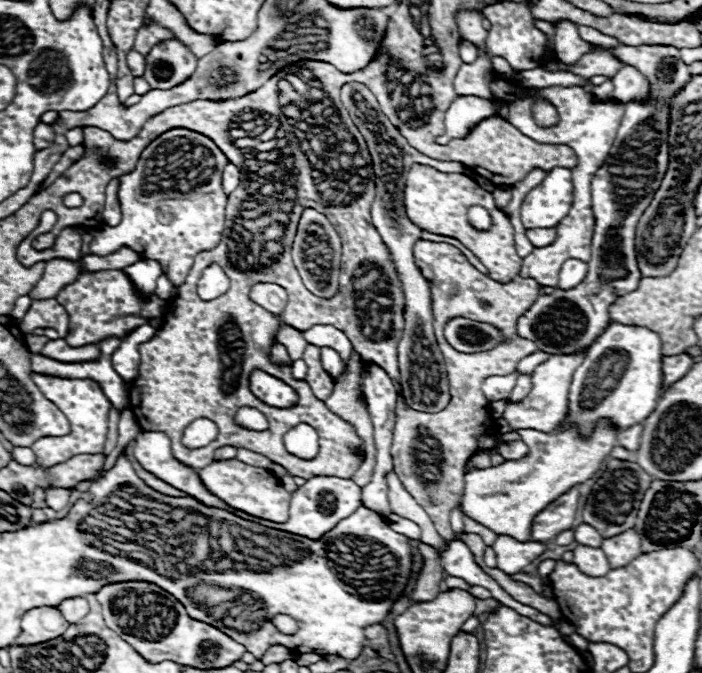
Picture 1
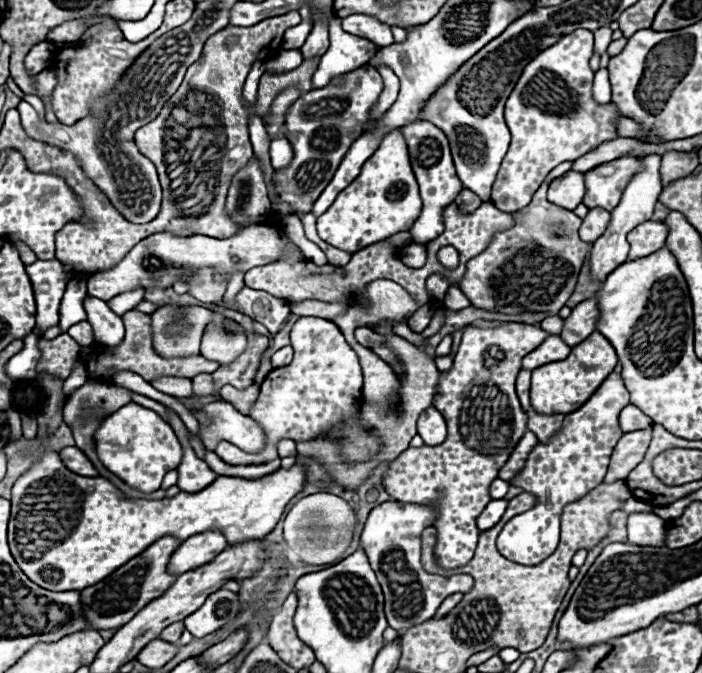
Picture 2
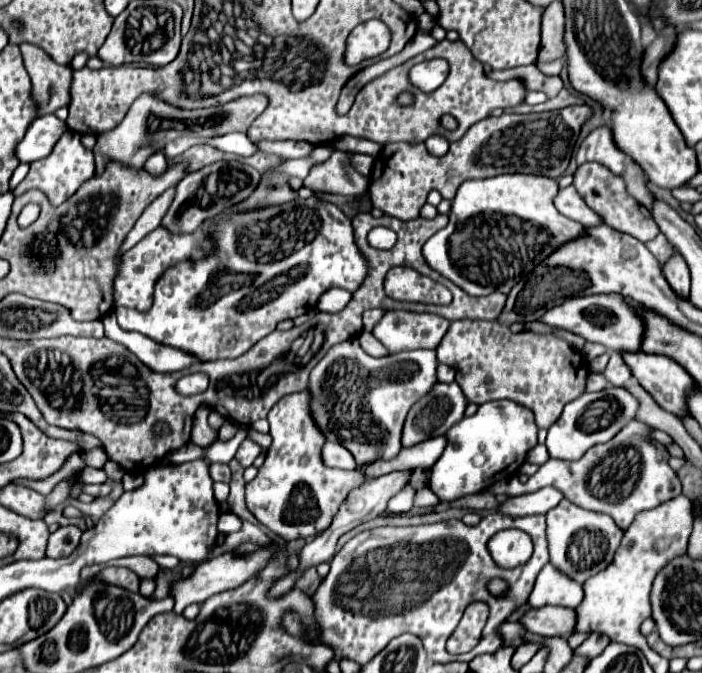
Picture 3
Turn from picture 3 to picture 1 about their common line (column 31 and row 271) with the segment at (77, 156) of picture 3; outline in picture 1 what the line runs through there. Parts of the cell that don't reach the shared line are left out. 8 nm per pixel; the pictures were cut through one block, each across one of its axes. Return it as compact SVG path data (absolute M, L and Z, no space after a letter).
M172 128L164 132L156 140L152 140L138 158L138 164L132 172L118 178L118 200L122 210L120 226L103 225L94 232L94 240L90 243L90 254L104 256L120 246L130 246L142 258L152 258L162 264L164 274L172 280L172 284L184 284L194 258L202 250L214 248L222 240L222 232L226 226L226 204L228 196L222 190L222 170L228 164L226 156L220 148L208 138L198 132L190 132L188 128Z

